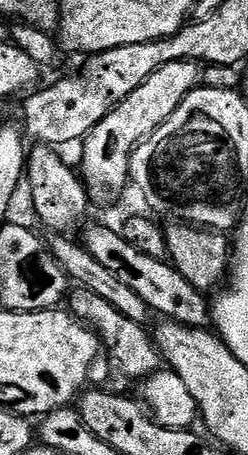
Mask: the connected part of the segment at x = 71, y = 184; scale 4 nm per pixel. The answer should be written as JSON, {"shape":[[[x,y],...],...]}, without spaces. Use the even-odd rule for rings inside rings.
{"shape":[[[42,143],[28,149],[27,188],[29,184],[33,208],[37,211],[38,218],[50,228],[50,233],[69,234],[72,228],[82,227],[81,219],[89,212],[91,196],[82,177],[76,171],[73,173],[68,162],[61,160],[57,152],[60,151],[56,147]]]}

